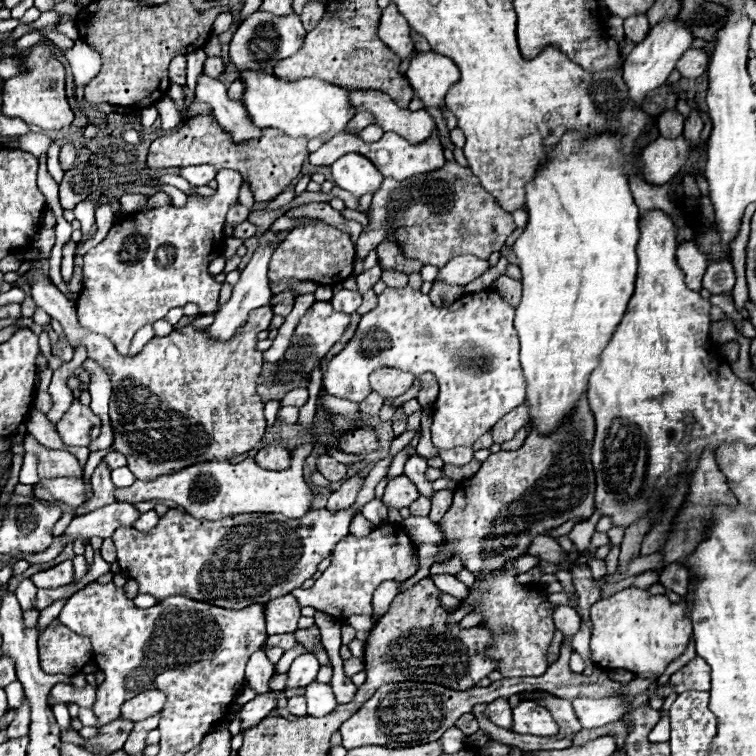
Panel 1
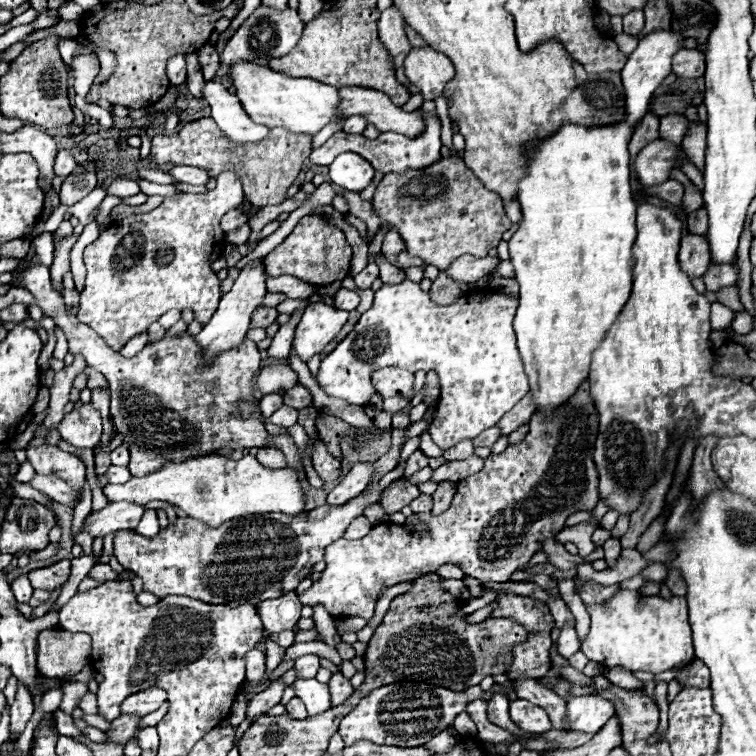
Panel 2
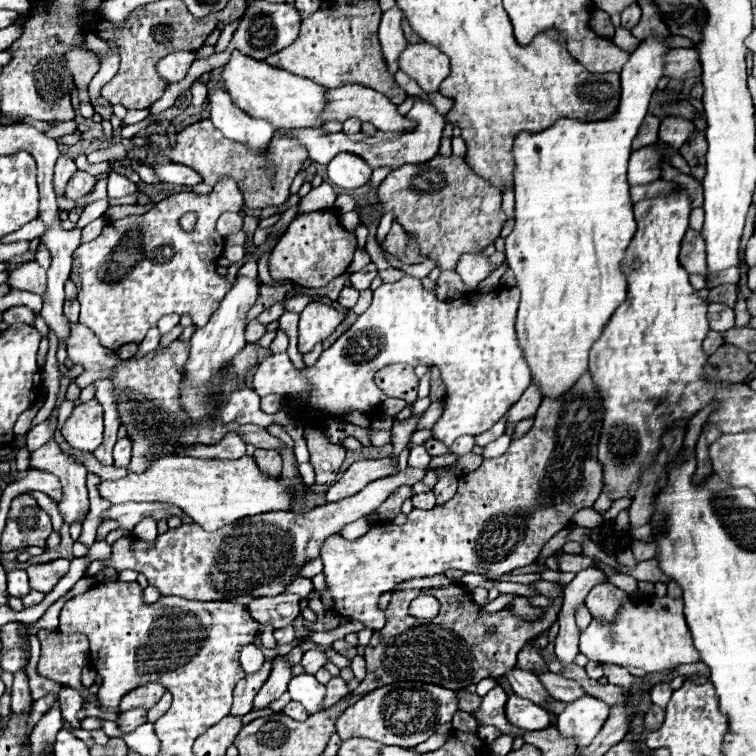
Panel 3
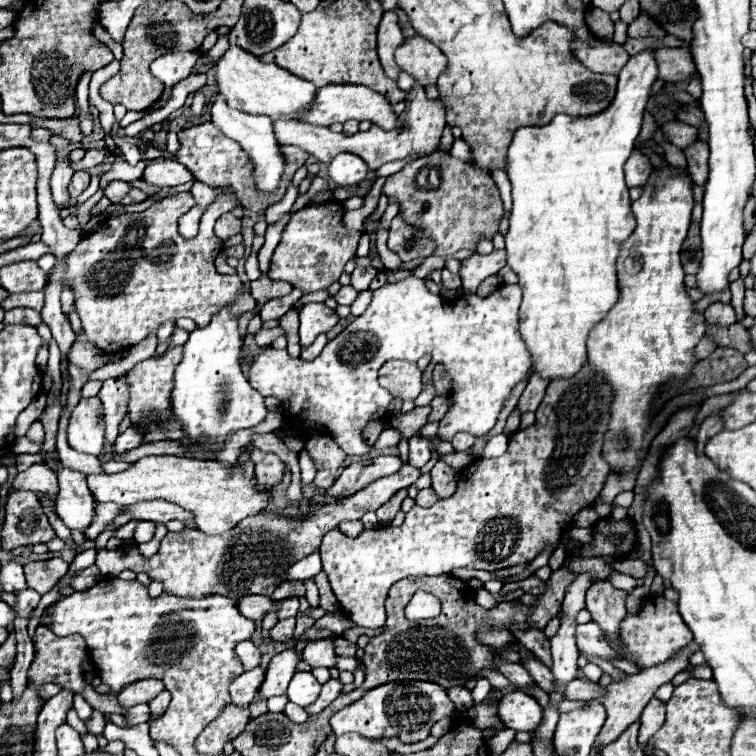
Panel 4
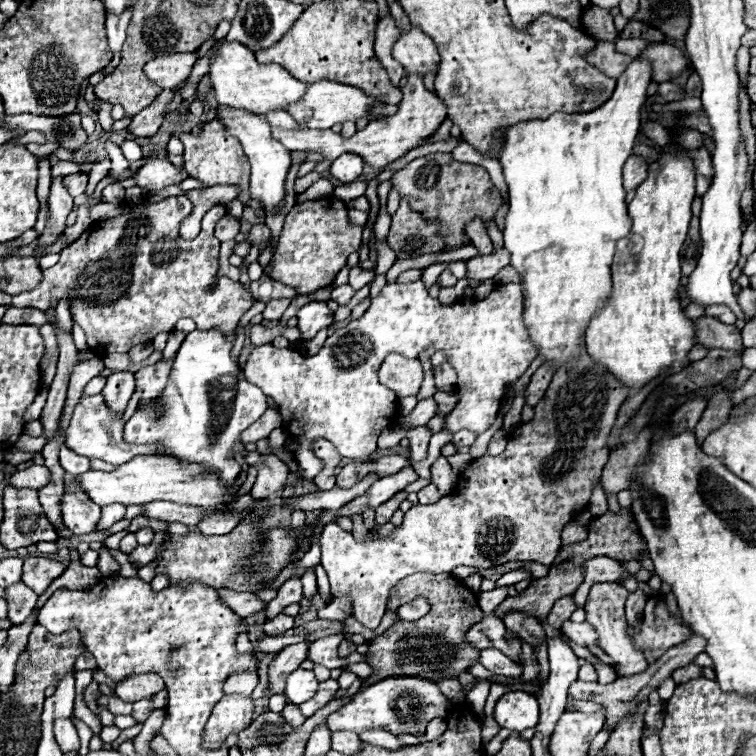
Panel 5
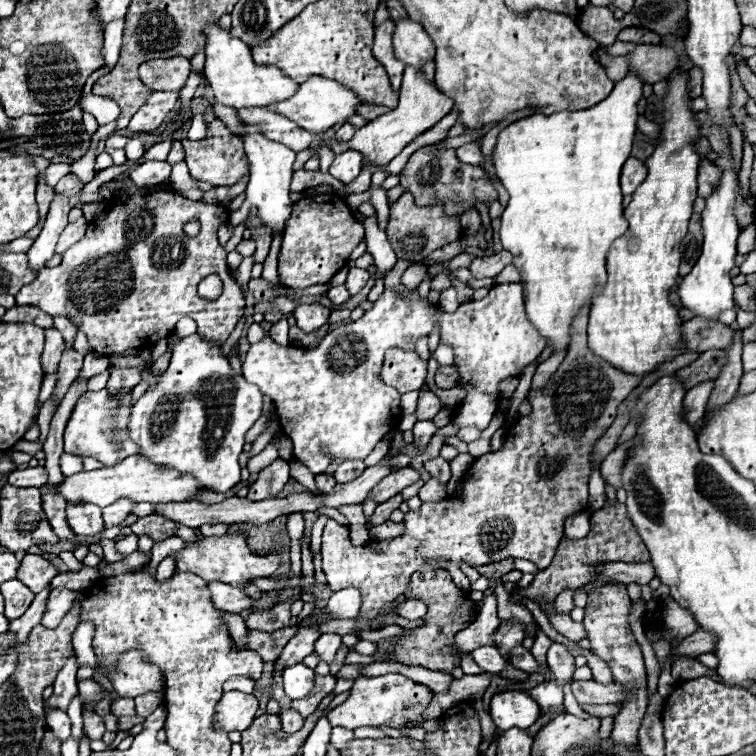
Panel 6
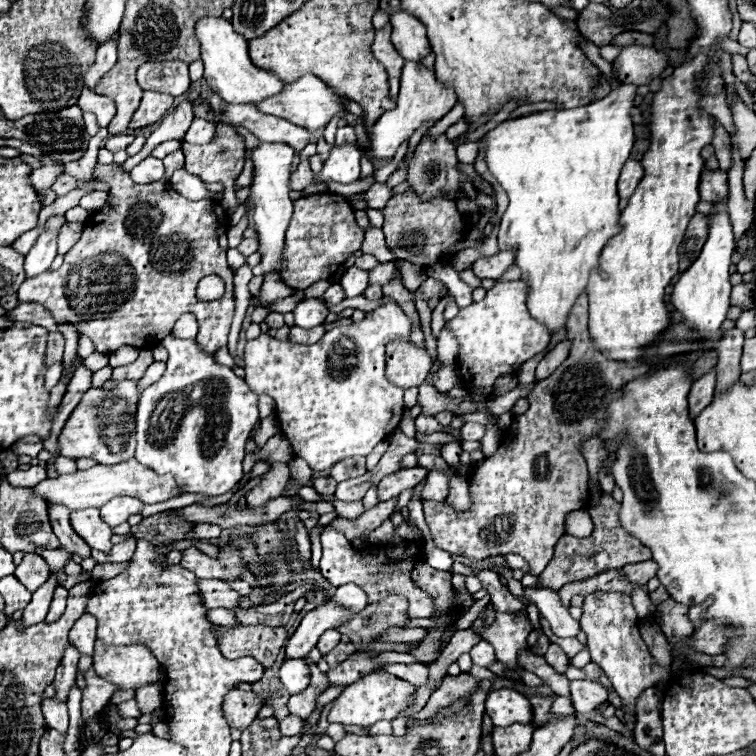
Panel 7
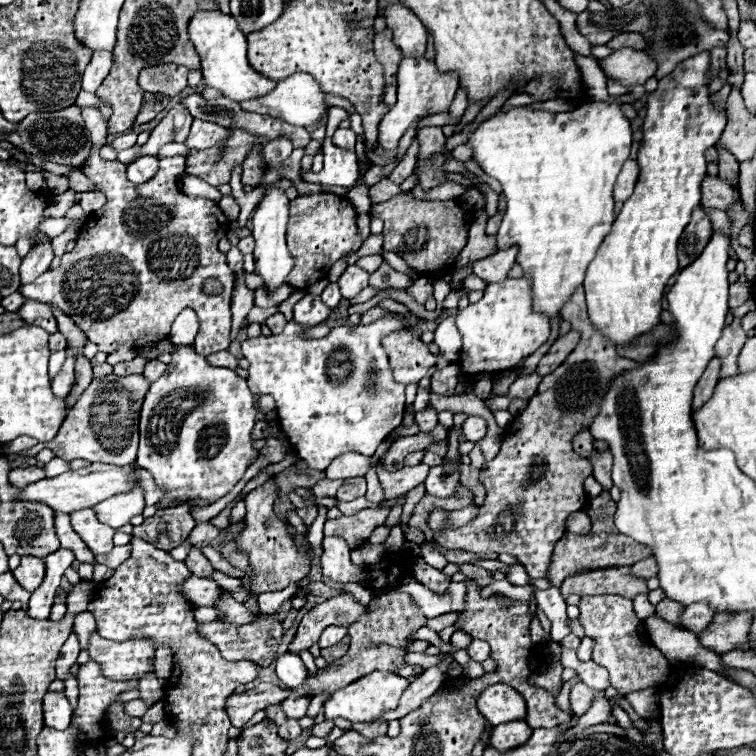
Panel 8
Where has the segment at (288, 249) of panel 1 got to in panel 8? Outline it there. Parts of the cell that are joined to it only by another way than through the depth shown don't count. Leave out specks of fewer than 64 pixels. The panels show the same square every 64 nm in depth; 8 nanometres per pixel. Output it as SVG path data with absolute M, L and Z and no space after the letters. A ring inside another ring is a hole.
M304 194L298 196L294 200L290 200L288 204L290 216L288 216L288 230L286 230L286 240L288 240L288 248L290 254L294 256L296 264L292 268L292 272L288 274L288 284L294 288L308 288L310 284L318 282L320 278L324 278L328 274L328 268L340 260L344 254L348 252L356 252L362 244L358 228L356 228L356 210L354 206L344 198L344 196L334 196L334 194Z

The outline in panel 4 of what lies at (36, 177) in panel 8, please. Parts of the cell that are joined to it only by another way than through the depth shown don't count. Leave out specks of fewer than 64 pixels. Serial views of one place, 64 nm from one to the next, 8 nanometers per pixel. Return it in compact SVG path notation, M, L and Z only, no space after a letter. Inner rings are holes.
M116 147L114 152L108 149L102 151L90 150L86 152L84 158L80 162L70 161L70 166L74 171L85 170L87 168L92 168L103 163L106 157L114 154L118 154L120 156L123 155L119 147Z

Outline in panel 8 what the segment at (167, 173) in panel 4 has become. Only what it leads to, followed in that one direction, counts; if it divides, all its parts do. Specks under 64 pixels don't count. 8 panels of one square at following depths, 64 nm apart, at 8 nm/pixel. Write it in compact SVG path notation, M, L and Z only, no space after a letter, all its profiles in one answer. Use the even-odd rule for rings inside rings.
M142 156L126 166L126 176L130 182L142 184L142 182L148 182L150 178L154 178L156 170L158 170L158 158L156 156Z

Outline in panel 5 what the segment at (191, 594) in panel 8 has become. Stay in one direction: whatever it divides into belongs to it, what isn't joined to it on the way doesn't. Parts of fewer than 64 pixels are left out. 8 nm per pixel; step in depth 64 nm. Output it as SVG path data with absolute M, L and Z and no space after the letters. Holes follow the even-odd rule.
M218 588L216 594L220 602L224 602L224 606L228 606L232 612L236 612L242 618L254 616L264 608L264 604L252 592L234 592L230 588Z

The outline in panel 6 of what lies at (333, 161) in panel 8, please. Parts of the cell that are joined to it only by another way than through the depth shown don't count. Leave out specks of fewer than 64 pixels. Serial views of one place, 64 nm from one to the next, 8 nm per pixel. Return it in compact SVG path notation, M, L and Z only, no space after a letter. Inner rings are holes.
M344 150L334 156L334 162L330 164L328 172L340 182L350 184L360 174L360 168L362 168L362 154L356 150Z

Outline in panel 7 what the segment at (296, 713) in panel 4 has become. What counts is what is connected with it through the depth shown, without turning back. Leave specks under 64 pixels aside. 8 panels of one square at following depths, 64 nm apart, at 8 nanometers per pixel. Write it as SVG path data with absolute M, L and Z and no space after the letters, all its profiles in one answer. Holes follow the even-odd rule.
M286 716L282 722L280 722L280 732L282 736L296 736L300 734L304 728L304 720L302 718L292 718L292 716Z

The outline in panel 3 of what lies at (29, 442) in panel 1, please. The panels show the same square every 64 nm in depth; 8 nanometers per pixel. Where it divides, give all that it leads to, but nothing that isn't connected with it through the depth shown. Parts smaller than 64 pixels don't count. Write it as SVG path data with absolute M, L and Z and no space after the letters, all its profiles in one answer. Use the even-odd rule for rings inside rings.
M50 438L42 448L30 454L32 466L48 470L60 478L62 484L62 500L58 502L58 510L68 526L74 522L84 522L90 510L88 490L86 490L86 468L70 460L62 454L60 446Z

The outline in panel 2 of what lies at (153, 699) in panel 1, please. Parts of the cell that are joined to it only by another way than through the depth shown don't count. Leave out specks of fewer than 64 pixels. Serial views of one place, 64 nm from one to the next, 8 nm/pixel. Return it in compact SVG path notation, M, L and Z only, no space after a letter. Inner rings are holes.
M152 686L152 688L146 688L142 692L136 692L132 696L128 696L120 710L122 714L140 714L140 716L146 716L150 712L154 712L156 708L160 708L160 704L166 700L166 692Z

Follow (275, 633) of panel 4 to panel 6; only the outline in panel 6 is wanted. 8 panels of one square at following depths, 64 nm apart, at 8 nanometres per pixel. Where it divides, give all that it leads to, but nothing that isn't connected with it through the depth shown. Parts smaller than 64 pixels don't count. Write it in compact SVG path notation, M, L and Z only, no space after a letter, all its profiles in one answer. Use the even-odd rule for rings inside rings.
M284 600L270 608L264 608L264 610L254 608L244 618L244 622L250 630L280 630L290 624L290 606L292 604L294 604L294 600Z

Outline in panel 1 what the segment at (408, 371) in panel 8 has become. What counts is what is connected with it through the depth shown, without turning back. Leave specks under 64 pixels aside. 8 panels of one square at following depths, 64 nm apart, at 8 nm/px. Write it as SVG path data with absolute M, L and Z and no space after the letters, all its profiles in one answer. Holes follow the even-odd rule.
M380 368L370 374L372 390L376 390L382 398L396 398L404 394L412 386L412 382L414 376L398 368Z

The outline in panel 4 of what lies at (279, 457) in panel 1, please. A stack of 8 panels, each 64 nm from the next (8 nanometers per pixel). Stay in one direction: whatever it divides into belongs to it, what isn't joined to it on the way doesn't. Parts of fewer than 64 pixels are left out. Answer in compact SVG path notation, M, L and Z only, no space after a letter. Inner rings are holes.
M254 448L250 454L250 462L256 470L258 490L272 490L276 484L282 482L284 462L276 454L264 454Z

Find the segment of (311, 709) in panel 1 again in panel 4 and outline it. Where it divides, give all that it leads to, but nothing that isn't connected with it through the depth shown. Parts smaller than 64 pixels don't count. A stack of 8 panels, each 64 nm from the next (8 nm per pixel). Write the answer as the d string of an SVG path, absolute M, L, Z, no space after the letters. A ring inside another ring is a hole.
M296 672L292 676L288 692L286 692L288 700L302 706L302 708L312 704L316 700L316 694L320 694L320 684L312 676L312 672Z

